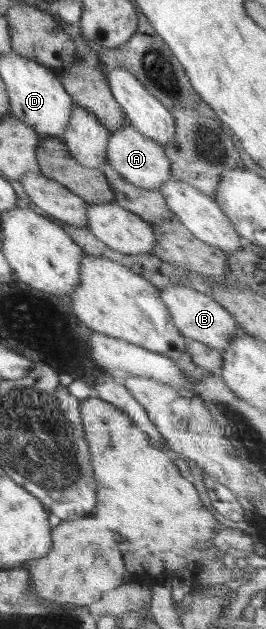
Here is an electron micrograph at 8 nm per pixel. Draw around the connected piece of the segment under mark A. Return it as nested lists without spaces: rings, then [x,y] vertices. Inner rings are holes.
[[[129,122],[120,130],[110,133],[107,146],[107,163],[120,176],[140,188],[157,189],[171,176],[171,164],[165,148],[155,140],[140,134]]]

